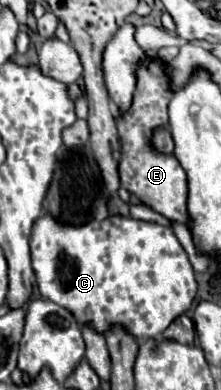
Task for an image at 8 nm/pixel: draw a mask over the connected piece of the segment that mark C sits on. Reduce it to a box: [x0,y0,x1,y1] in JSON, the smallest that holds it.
[32,213,196,339]

